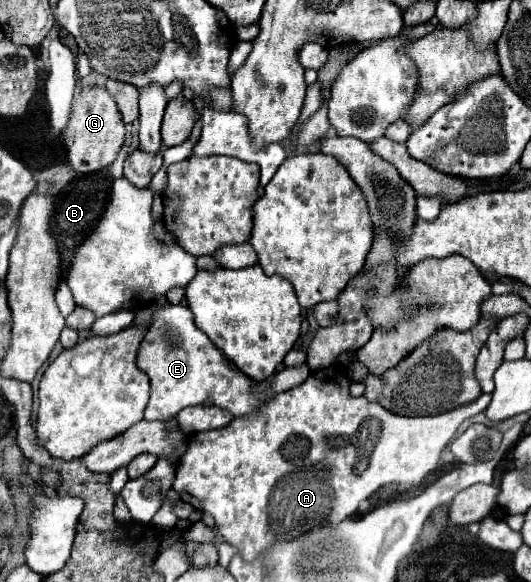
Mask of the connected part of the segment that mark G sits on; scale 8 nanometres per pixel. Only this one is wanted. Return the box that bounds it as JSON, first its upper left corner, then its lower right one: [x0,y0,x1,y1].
[62,86,124,172]

